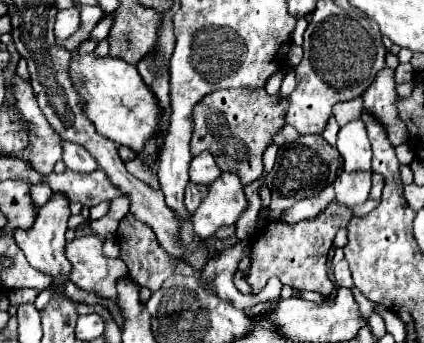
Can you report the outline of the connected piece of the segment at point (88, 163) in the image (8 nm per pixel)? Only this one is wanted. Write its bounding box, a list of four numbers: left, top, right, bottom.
[62,141,98,173]

